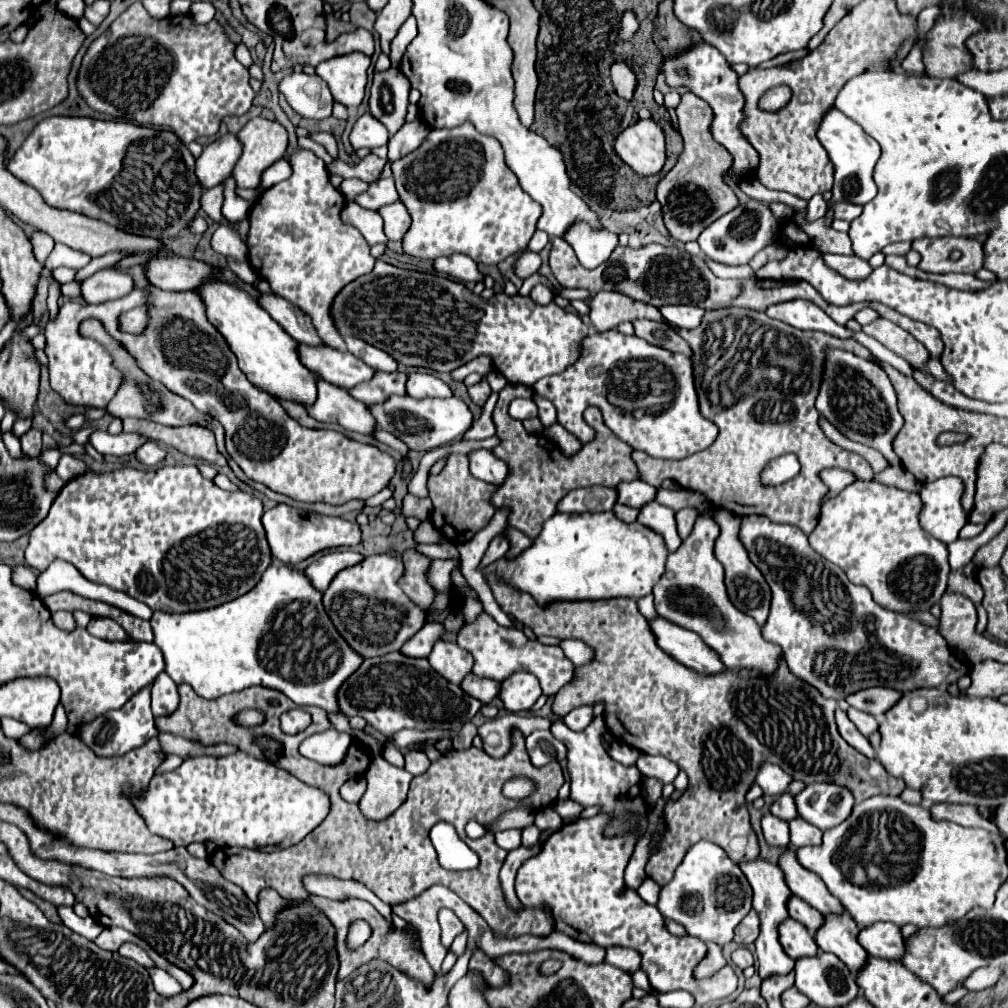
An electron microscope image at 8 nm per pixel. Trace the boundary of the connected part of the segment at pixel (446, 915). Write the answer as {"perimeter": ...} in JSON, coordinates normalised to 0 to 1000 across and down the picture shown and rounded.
{"perimeter":[[[437,903],[435,913],[437,913],[437,921],[438,921],[438,938],[440,938],[440,940],[446,940],[450,929],[456,927],[456,925],[460,923],[460,919],[458,919],[458,915],[450,909],[450,905],[446,905],[446,903]]]}

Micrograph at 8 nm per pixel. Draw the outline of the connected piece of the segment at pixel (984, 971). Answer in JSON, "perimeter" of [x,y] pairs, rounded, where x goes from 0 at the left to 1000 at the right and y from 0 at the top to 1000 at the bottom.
{"perimeter":[[[980,958],[980,960],[972,960],[968,964],[964,964],[958,972],[952,974],[954,980],[958,980],[960,984],[972,984],[978,982],[982,978],[986,978],[996,966],[996,958]]]}

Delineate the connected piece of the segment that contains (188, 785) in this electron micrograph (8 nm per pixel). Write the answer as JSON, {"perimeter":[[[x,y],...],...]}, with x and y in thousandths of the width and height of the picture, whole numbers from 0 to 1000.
{"perimeter":[[[234,746],[228,750],[190,750],[171,766],[155,768],[147,782],[135,784],[123,780],[121,788],[133,798],[135,806],[143,812],[149,825],[159,827],[173,835],[173,839],[187,839],[190,835],[212,835],[214,839],[238,839],[258,845],[274,845],[288,841],[302,833],[313,819],[321,815],[327,806],[325,788],[313,780],[306,780],[270,758],[268,754],[256,754],[248,748]]]}

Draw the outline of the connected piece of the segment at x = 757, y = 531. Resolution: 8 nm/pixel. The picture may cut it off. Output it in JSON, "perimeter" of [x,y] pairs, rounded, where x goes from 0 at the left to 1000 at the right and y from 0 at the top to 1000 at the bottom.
{"perimeter":[[[738,512],[734,536],[740,542],[746,560],[756,567],[766,585],[764,609],[756,621],[756,631],[762,637],[772,639],[786,669],[812,683],[817,692],[835,694],[837,690],[863,681],[879,681],[893,687],[903,687],[909,683],[933,683],[946,679],[958,669],[946,667],[944,645],[927,621],[919,621],[907,613],[871,601],[861,583],[845,579],[829,560],[806,546],[802,532],[794,528],[794,524],[786,520],[764,518],[760,512]]]}

